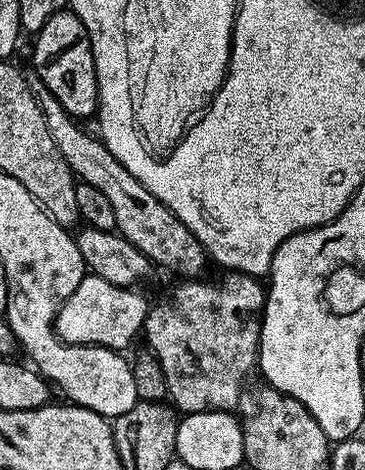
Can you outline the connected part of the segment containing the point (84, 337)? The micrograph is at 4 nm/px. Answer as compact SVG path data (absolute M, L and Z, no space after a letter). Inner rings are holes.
M88 273L78 287L74 287L74 295L70 295L70 299L66 299L56 312L56 334L65 345L101 345L117 351L127 350L127 345L141 336L150 308L150 301L138 290L106 283L106 279L97 273Z

